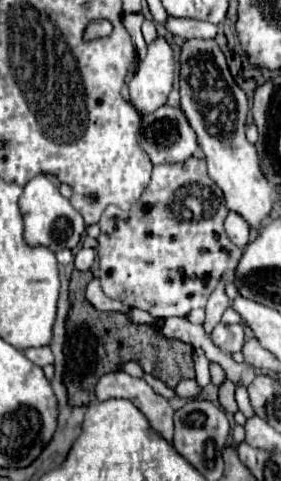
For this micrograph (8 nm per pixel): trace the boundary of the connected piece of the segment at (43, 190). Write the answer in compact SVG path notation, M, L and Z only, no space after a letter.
M37 175L25 185L23 195L19 197L19 211L21 211L23 223L25 223L23 239L31 247L43 245L43 247L51 249L53 253L57 253L59 249L65 249L65 247L73 249L85 231L83 217L73 209L69 199L65 199L59 193L59 189L45 175Z

